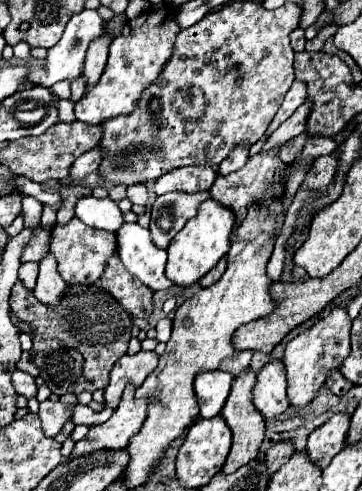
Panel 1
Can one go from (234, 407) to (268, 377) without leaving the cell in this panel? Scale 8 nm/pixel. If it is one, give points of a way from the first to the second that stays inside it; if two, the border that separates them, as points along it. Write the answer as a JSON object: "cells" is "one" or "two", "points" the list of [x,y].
{"cells":"two","points":[[257,373],[256,386],[253,390],[253,404],[254,407],[258,409],[258,411],[260,411],[260,413],[265,418]]}

